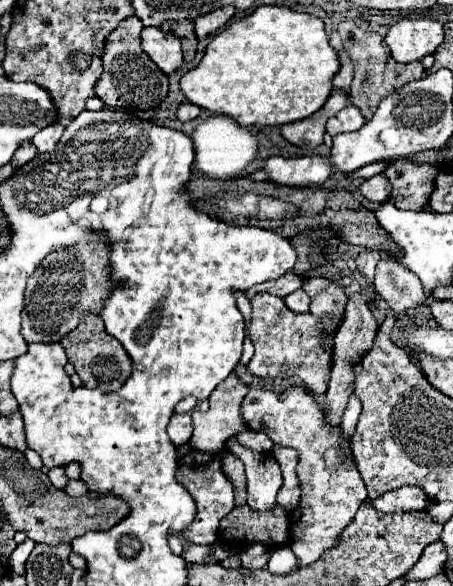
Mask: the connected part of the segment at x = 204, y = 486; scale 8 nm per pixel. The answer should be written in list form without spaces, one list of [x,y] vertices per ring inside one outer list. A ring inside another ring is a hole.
[[[190,450],[180,460],[178,482],[186,486],[186,490],[194,496],[196,506],[198,506],[198,514],[192,526],[184,532],[184,538],[188,538],[192,544],[214,544],[220,520],[234,508],[234,490],[232,490],[232,484],[222,474],[220,466],[222,466],[220,454],[198,454],[196,450]]]

